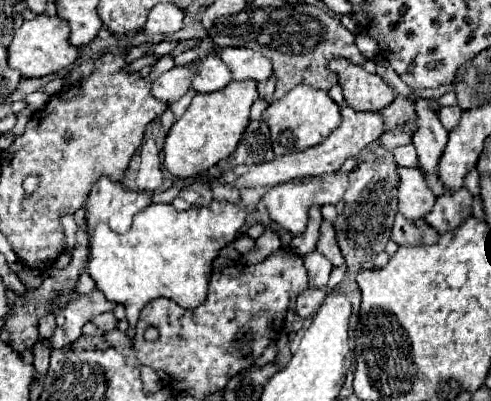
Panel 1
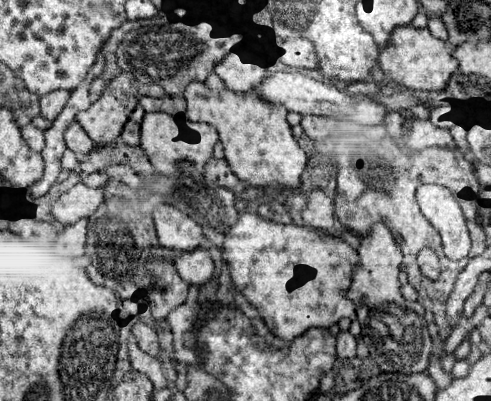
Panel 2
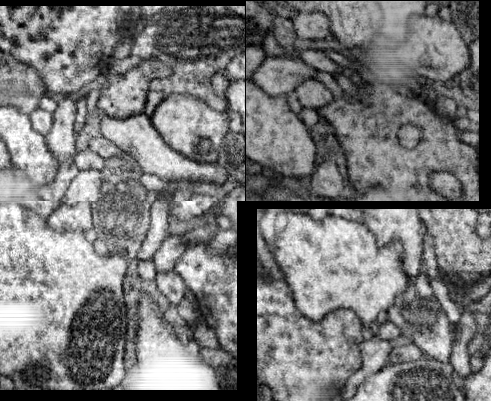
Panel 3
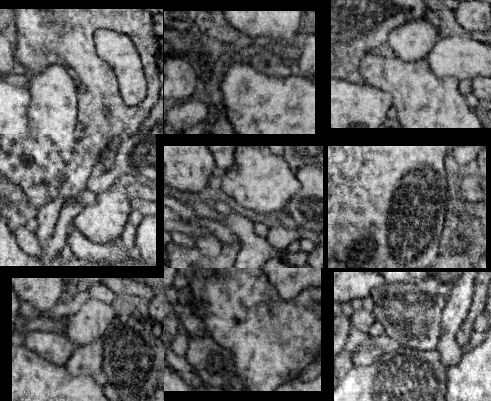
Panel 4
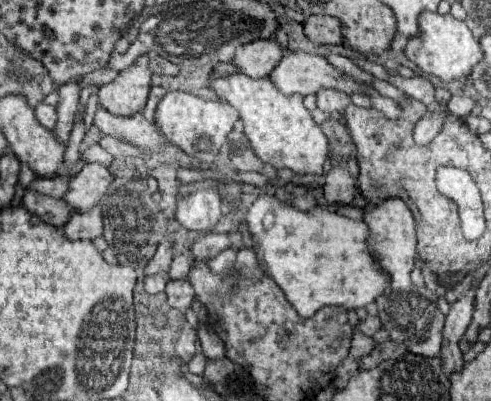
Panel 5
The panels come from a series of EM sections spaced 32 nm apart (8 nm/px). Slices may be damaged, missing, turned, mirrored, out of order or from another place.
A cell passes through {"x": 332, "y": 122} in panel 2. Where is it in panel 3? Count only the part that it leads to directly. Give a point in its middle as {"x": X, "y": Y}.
{"x": 314, "y": 95}

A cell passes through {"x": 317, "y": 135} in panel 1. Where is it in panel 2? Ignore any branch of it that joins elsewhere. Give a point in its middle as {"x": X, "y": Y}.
{"x": 177, "y": 148}

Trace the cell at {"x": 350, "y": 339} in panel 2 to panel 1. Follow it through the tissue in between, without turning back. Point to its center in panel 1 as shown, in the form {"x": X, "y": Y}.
{"x": 106, "y": 322}

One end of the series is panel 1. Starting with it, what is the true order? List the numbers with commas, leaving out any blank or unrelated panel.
1, 3, 5, 4, 2

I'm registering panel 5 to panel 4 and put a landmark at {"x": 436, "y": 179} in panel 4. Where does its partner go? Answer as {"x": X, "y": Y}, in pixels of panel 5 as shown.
{"x": 125, "y": 308}

